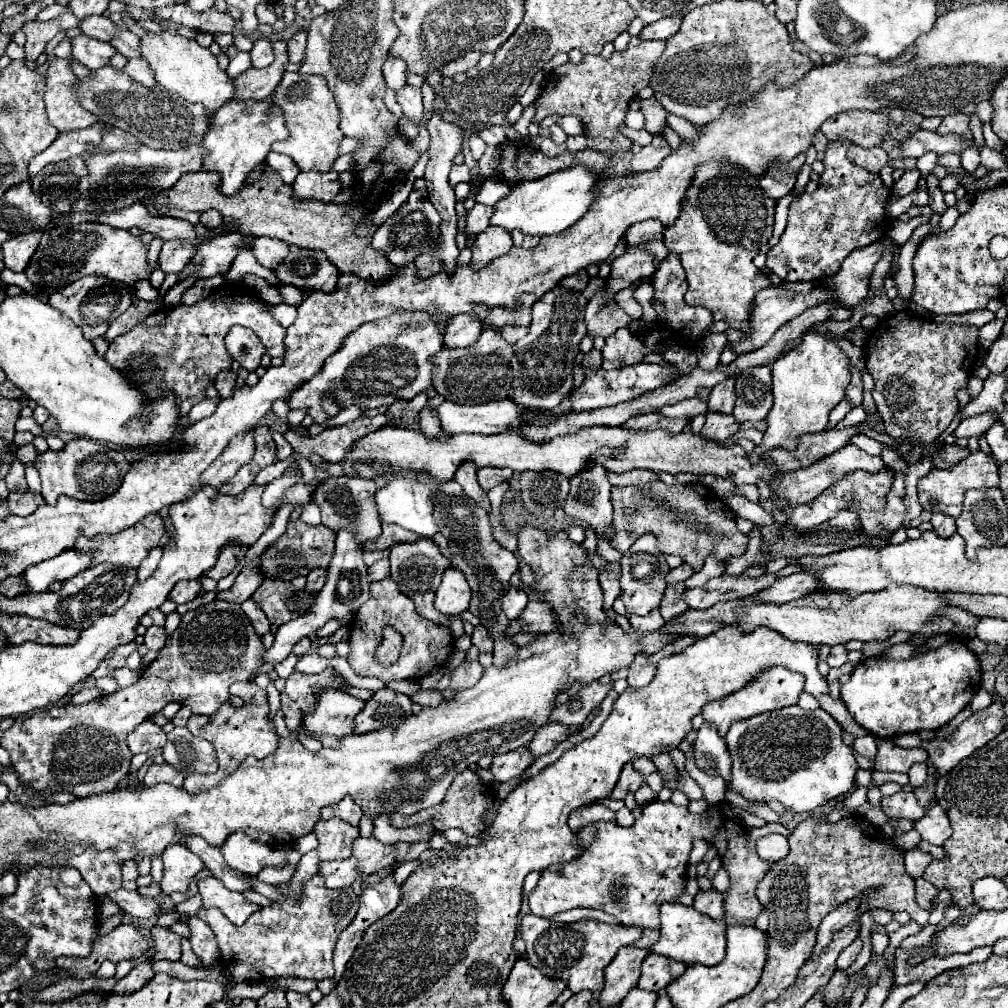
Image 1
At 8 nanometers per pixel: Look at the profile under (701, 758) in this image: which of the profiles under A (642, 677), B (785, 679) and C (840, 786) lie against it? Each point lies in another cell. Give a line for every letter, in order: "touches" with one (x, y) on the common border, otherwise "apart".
A: apart
B: touches (716, 728)
C: touches (729, 757)

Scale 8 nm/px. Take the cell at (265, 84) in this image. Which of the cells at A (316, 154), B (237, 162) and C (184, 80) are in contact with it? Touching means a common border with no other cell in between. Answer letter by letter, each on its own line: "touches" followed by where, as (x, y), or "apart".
A: touches (277, 84)
B: touches (250, 99)
C: touches (234, 87)

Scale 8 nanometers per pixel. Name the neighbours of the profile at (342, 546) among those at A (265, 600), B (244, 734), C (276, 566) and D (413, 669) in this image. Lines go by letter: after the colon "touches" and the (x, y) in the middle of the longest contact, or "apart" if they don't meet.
A: touches (301, 614)
B: apart
C: touches (333, 550)
D: touches (362, 605)

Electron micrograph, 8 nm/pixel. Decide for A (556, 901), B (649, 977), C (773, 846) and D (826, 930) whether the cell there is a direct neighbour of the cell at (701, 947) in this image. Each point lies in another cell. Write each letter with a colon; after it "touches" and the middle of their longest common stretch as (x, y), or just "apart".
A: touches (658, 911)
B: touches (669, 957)
C: apart
D: apart

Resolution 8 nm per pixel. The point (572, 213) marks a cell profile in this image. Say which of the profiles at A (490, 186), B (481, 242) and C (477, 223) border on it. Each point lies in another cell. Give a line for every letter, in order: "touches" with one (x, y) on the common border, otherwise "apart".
A: touches (502, 197)
B: touches (501, 227)
C: touches (491, 216)

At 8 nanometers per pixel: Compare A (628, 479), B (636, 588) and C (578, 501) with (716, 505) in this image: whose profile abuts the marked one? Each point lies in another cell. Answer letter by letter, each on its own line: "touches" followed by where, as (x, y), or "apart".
A: touches (636, 485)
B: touches (642, 535)
C: touches (612, 514)

